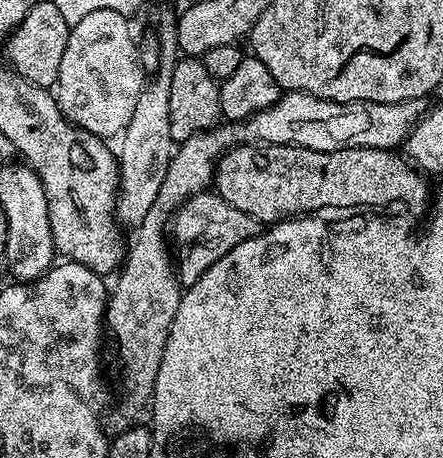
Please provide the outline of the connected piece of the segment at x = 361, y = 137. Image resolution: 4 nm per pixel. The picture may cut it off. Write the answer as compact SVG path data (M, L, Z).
M285 92L270 108L258 111L253 117L235 123L220 123L204 133L179 142L174 156L169 163L169 170L158 190L158 197L150 207L140 226L134 229L136 238L132 246L127 246L126 256L115 278L116 286L111 286L110 296L106 301L106 329L116 336L116 353L120 356L120 410L116 417L122 423L136 423L145 416L152 404L154 383L158 379L158 367L162 363L162 351L166 347L166 339L170 335L170 323L174 323L174 315L178 312L178 303L182 292L182 284L178 276L174 257L164 250L164 232L169 232L170 218L183 207L194 195L205 192L213 184L221 157L237 145L297 145L310 151L342 151L343 149L390 149L403 146L417 121L426 113L423 100L399 101L398 103L370 103L369 101L351 101L338 103L315 97L309 93Z

